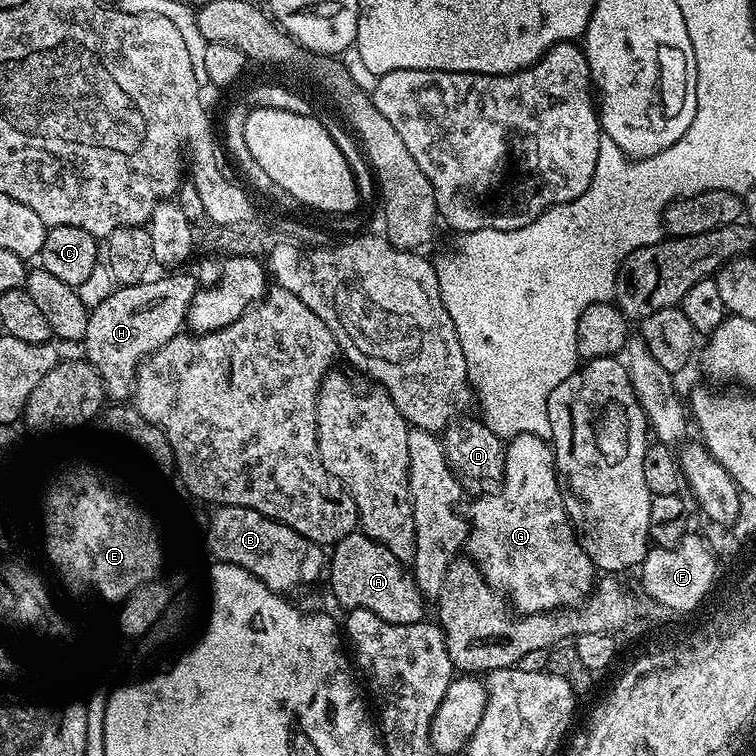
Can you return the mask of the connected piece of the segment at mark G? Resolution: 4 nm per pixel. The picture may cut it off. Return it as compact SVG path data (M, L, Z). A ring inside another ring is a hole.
M522 434L507 441L503 484L491 494L477 495L473 499L476 501L472 509L466 512L470 521L467 555L480 567L488 585L507 597L511 607L525 616L571 609L591 593L598 580L598 569L580 543L573 517L570 512L568 516L568 508L564 505L563 495L562 480L556 471L556 453L551 443L542 436Z

